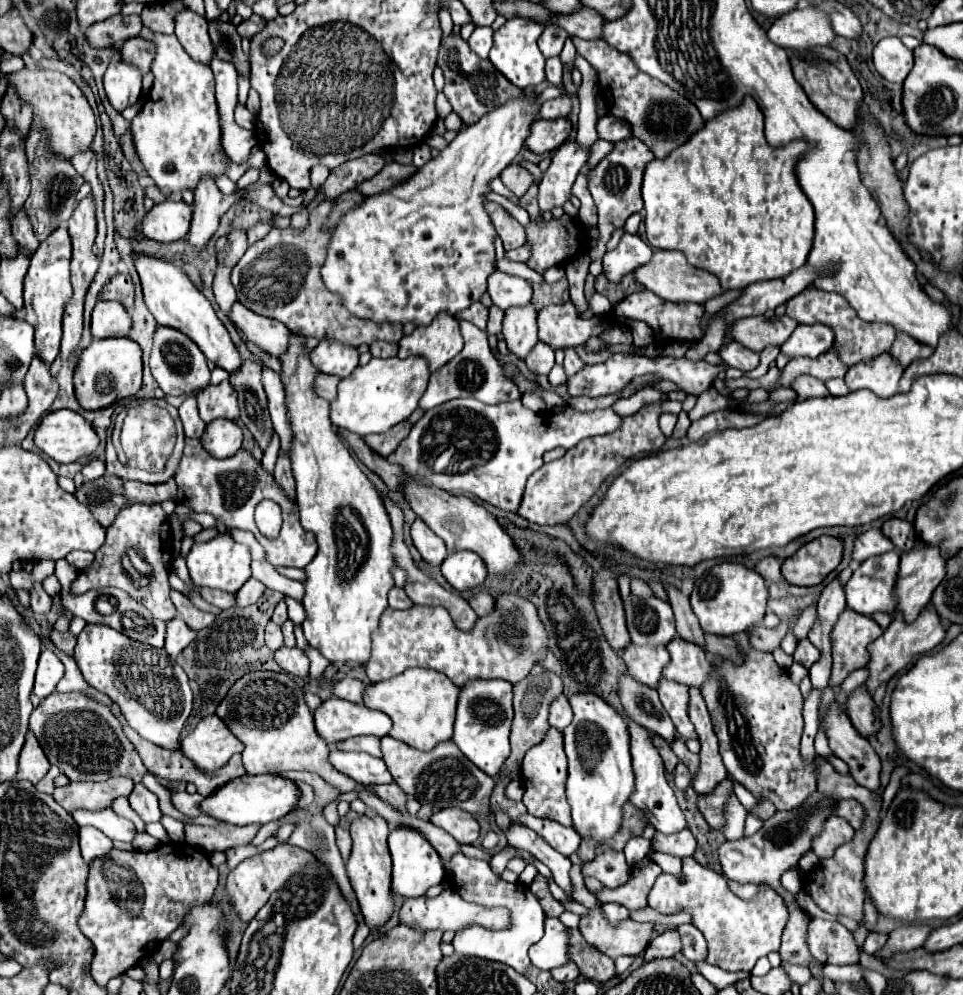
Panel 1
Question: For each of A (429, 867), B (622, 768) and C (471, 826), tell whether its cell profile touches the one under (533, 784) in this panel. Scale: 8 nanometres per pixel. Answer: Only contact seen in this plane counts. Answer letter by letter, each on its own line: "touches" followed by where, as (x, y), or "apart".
A: apart
B: touches (566, 778)
C: apart

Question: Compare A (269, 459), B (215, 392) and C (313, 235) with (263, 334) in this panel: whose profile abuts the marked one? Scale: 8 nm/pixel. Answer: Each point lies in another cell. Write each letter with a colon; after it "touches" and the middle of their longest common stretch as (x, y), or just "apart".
A: apart
B: apart
C: touches (265, 316)

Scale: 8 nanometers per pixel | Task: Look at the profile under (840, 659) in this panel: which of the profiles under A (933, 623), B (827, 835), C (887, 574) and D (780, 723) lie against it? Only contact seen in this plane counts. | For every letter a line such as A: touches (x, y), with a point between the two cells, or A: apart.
A: touches (869, 645)
B: apart
C: touches (859, 612)
D: apart

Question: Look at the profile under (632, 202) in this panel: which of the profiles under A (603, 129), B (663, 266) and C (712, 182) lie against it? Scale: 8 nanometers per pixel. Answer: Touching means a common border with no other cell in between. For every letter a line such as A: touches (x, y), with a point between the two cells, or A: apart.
A: touches (622, 139)
B: apart
C: touches (641, 185)

